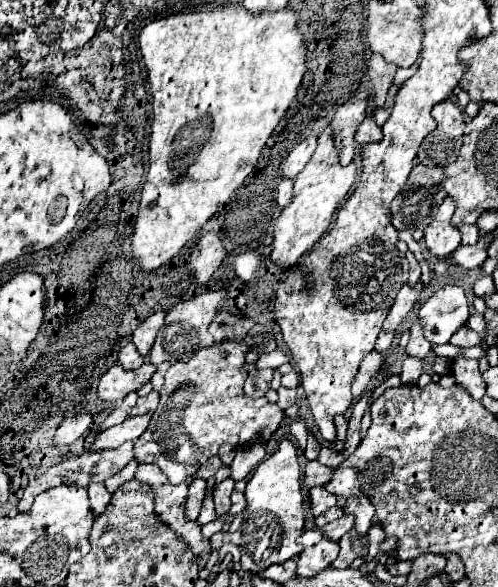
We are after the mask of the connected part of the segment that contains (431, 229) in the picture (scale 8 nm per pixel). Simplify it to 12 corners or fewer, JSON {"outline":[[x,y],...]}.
{"outline":[[445,198],[425,228],[427,250],[447,258],[461,234],[451,226],[453,198]]}

